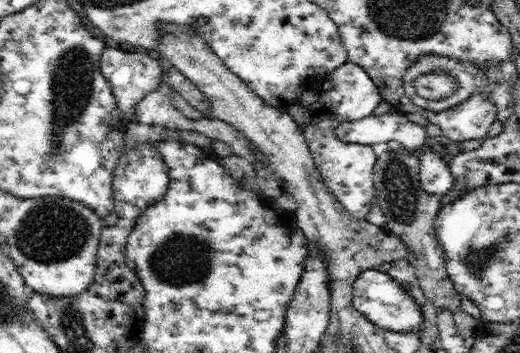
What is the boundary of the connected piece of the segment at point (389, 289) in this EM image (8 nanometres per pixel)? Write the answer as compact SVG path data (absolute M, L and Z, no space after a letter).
M368 269L362 272L353 285L353 306L356 307L372 324L388 329L394 333L417 332L424 330L424 314L420 305L414 301L410 292L406 291L392 276Z

